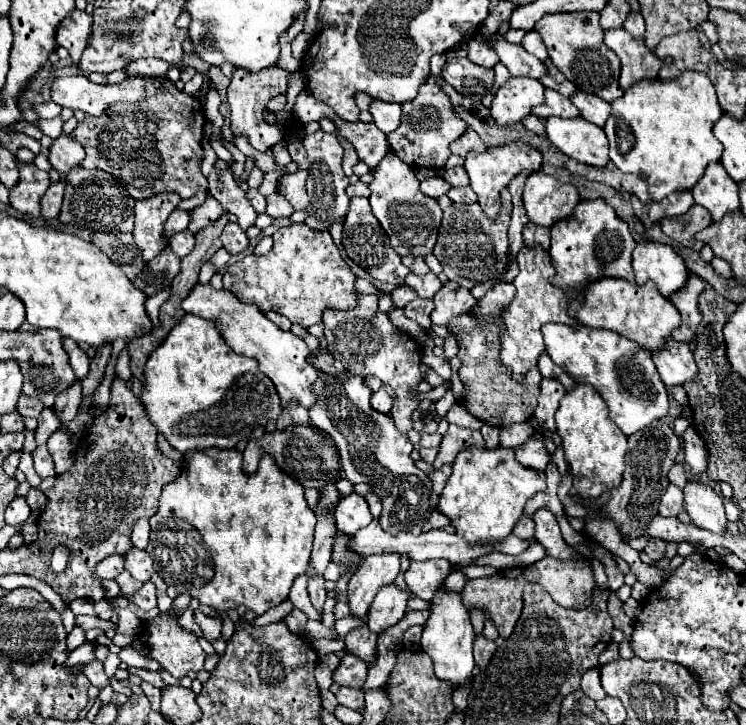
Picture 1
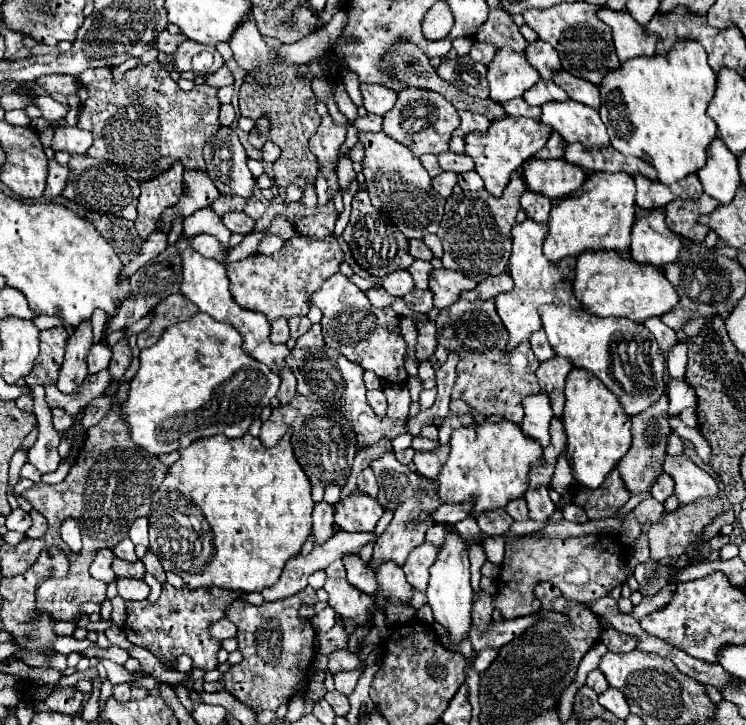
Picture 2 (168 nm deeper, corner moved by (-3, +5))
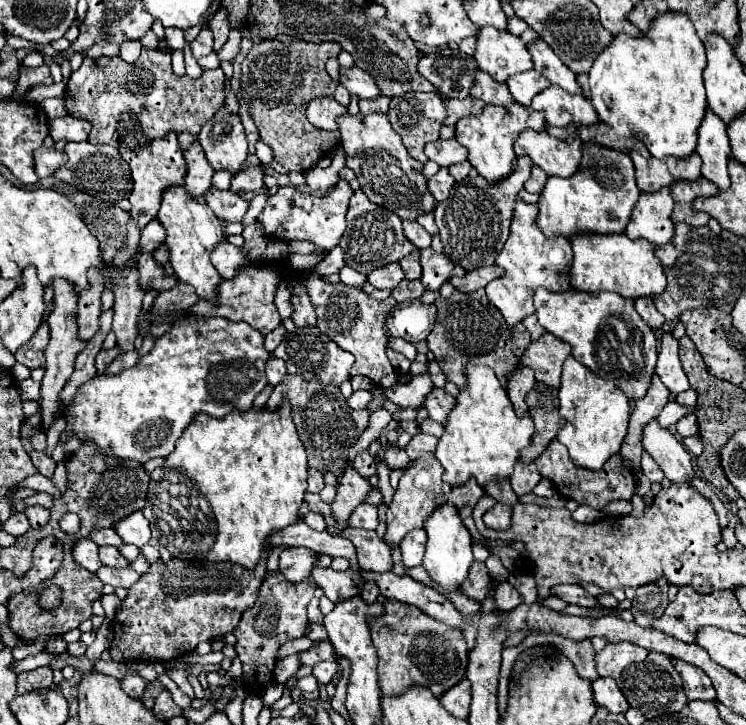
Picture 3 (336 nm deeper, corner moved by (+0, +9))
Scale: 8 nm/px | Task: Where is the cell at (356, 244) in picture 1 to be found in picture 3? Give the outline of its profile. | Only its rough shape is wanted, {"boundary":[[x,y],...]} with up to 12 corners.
{"boundary":[[351,196],[341,238],[345,264],[363,274],[415,246],[401,218]]}

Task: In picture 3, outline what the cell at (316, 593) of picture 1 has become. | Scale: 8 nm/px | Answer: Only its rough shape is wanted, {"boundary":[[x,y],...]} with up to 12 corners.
{"boundary":[[309,470],[307,492],[319,494],[323,490],[323,474]]}

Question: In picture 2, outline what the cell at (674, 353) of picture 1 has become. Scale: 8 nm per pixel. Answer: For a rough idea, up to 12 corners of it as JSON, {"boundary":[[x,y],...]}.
{"boundary":[[660,318],[644,320],[664,352],[678,342],[676,332]]}

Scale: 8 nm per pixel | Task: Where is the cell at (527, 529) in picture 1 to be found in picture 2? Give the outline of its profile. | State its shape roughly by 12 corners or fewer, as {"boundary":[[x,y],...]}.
{"boundary":[[522,498],[504,506],[516,522],[528,520],[528,508]]}

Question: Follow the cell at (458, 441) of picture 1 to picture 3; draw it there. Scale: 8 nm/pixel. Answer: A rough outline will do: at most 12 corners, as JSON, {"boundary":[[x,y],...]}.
{"boundary":[[433,388],[423,406],[429,418],[445,424],[457,402],[443,388]]}

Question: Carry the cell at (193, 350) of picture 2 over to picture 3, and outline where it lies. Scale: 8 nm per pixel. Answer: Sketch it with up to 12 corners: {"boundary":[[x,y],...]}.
{"boundary":[[187,316],[67,430],[107,456],[169,456],[197,414],[245,412],[271,354],[245,322]]}

